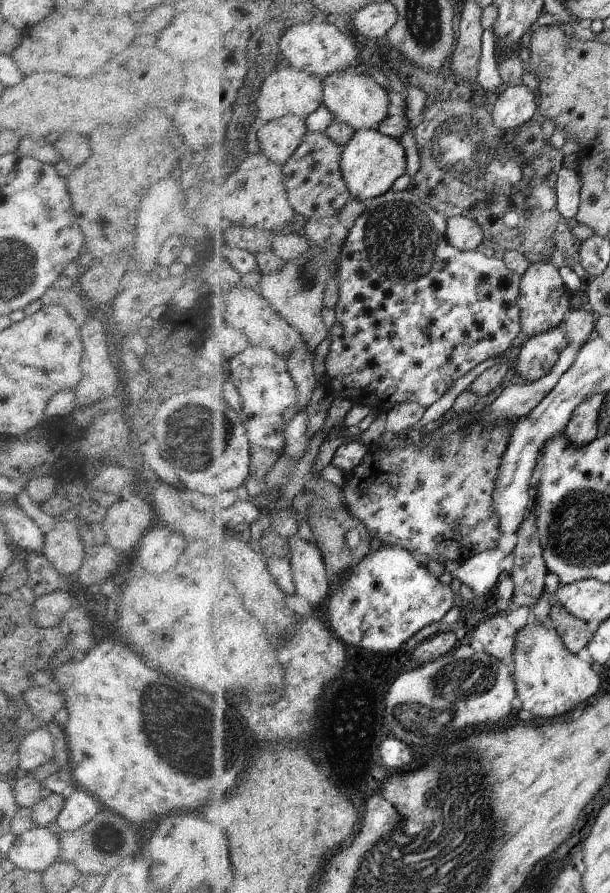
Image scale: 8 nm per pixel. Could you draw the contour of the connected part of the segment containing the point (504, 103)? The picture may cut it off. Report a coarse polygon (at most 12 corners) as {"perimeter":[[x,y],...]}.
{"perimeter":[[507,87],[494,102],[494,124],[512,130],[538,117],[528,87]]}

